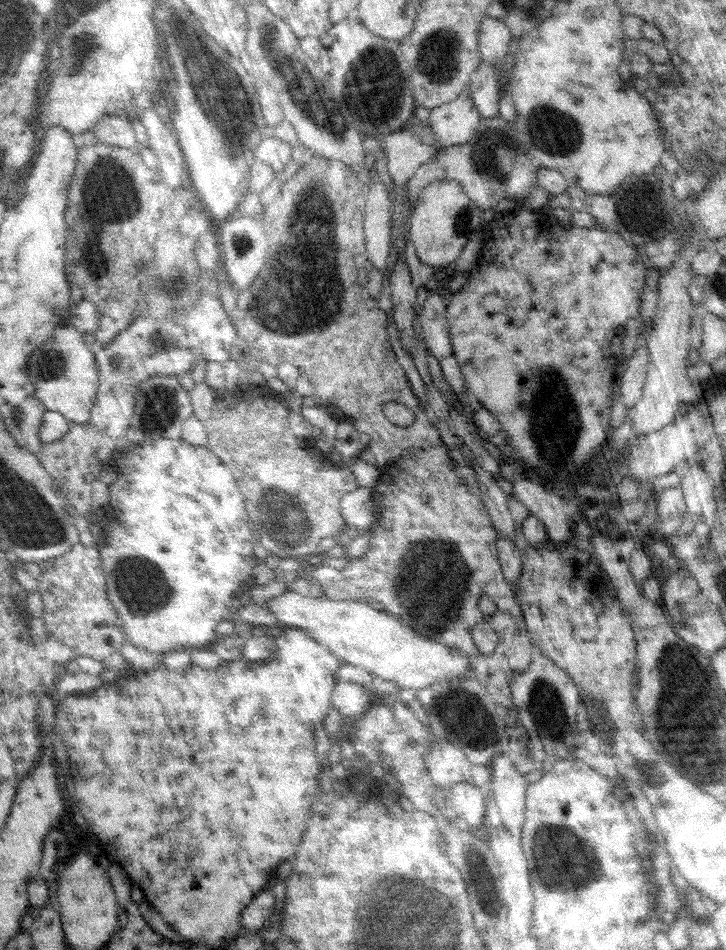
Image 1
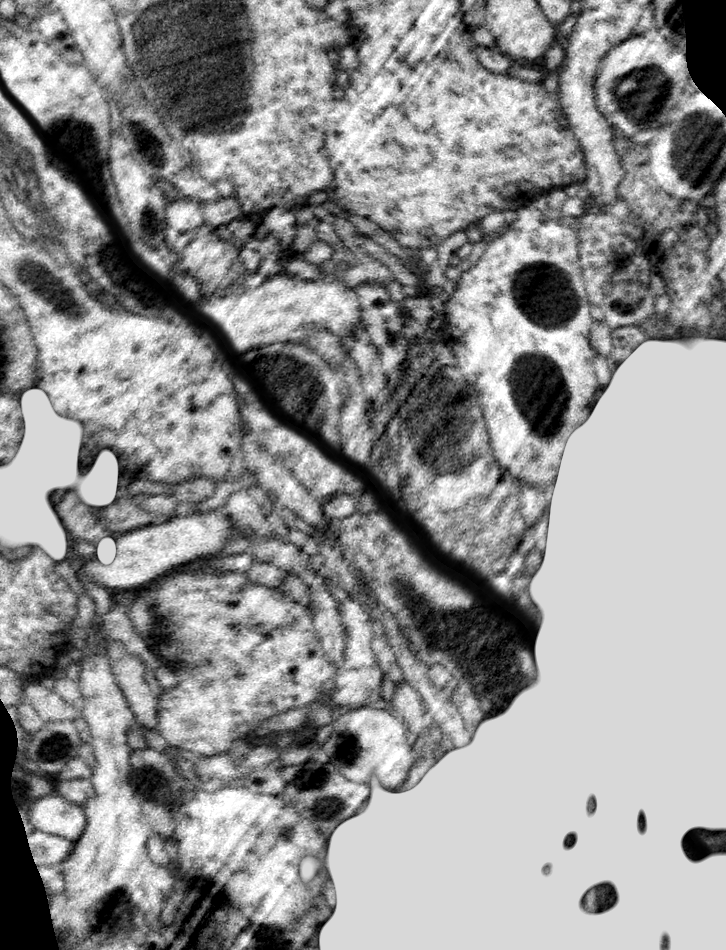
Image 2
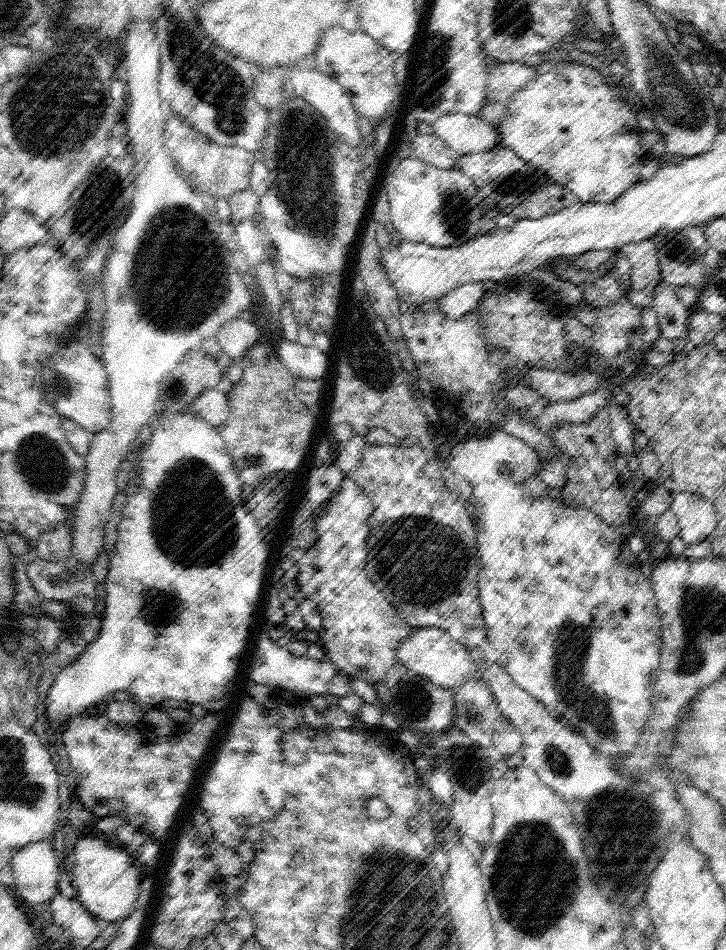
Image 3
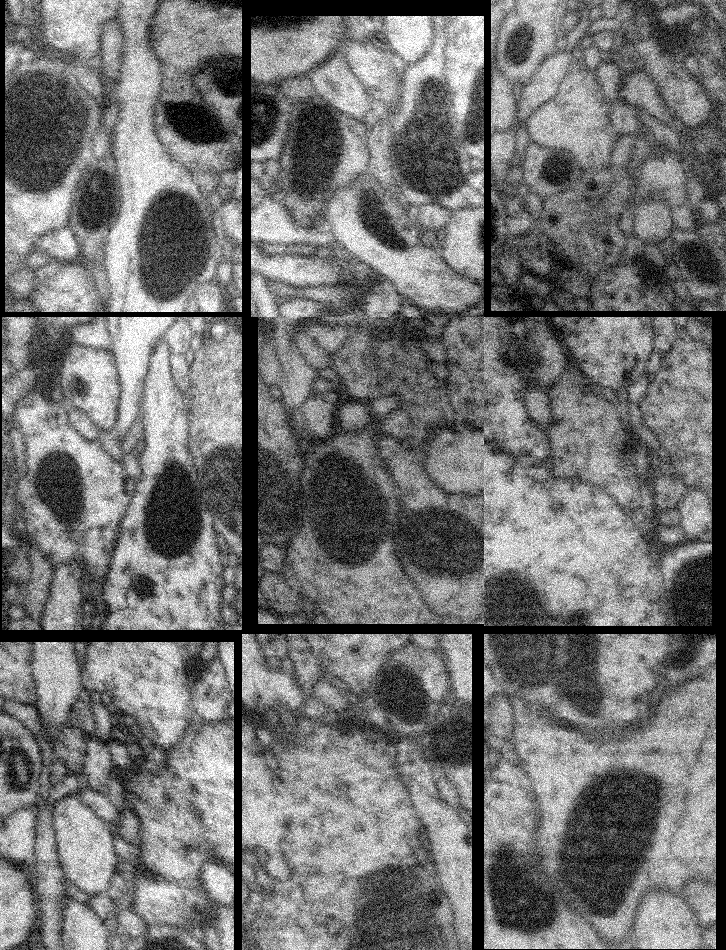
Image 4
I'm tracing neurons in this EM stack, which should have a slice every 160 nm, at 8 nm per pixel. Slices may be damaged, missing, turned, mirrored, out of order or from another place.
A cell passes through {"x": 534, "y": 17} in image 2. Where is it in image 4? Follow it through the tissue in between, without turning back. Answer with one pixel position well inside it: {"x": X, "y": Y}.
{"x": 84, "y": 849}

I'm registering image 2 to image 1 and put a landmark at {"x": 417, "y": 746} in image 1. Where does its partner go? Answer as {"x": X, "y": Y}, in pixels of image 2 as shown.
{"x": 240, "y": 241}

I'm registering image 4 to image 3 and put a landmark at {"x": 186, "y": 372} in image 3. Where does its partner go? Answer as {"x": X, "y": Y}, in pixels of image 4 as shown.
{"x": 169, "y": 359}

